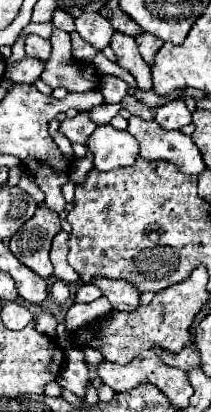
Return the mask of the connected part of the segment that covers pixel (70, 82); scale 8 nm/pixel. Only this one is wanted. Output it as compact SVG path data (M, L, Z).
M63 30L51 34L53 52L47 60L47 66L41 74L45 84L57 84L69 92L89 92L99 88L99 72L83 62L73 60L71 56L71 36Z

